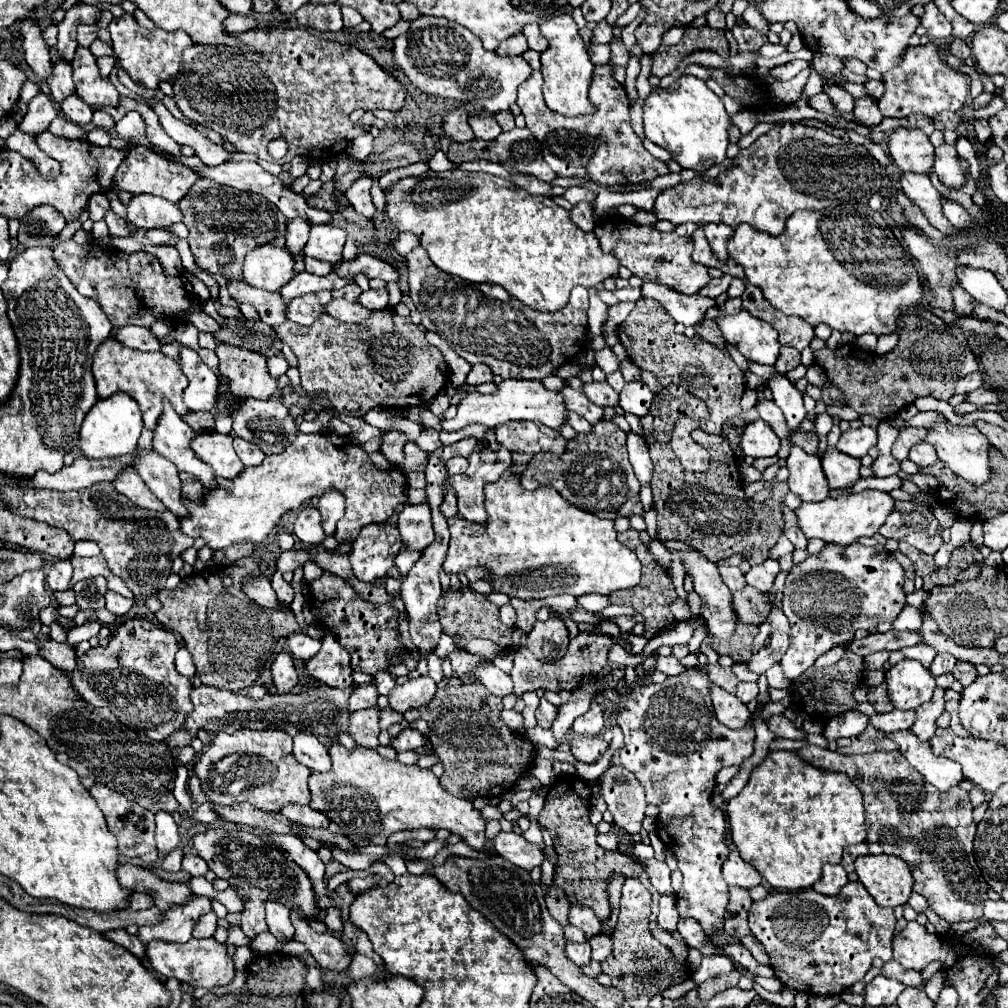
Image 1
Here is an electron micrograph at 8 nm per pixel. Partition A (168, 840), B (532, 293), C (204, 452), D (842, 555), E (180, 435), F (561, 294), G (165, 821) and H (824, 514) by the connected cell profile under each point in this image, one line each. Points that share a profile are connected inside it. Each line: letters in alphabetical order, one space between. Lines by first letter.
A G
B F
C
D
E
H

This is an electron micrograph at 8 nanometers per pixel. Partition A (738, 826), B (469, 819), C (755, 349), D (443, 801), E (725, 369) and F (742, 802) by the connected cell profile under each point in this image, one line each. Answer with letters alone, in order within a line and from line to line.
A F
B D
C
E

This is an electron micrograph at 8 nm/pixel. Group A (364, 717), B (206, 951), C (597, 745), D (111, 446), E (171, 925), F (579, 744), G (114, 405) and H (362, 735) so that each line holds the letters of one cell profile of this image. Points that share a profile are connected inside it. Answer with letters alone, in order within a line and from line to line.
A H
B
C F
D G
E

